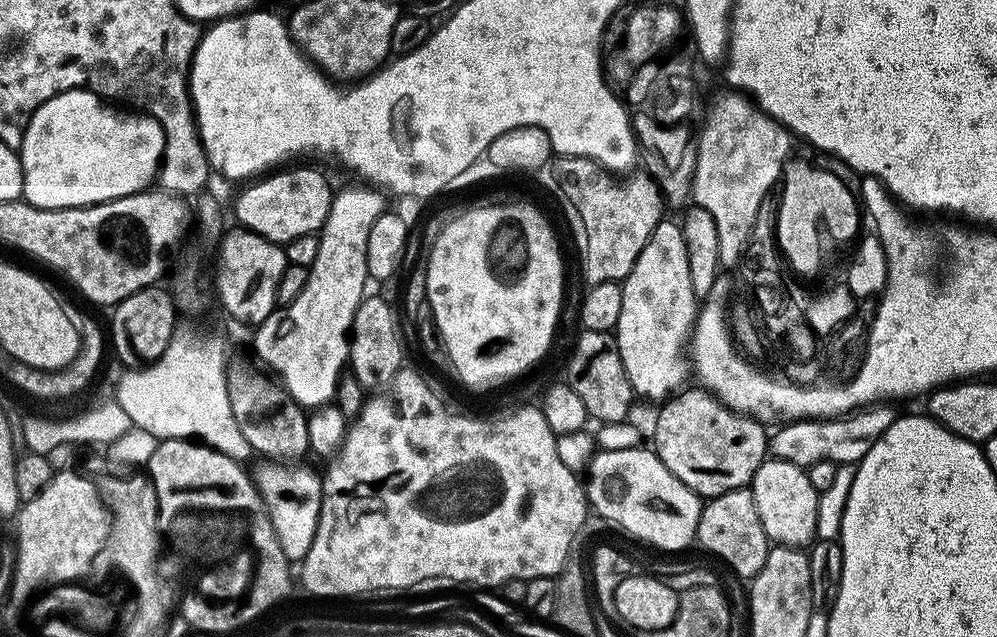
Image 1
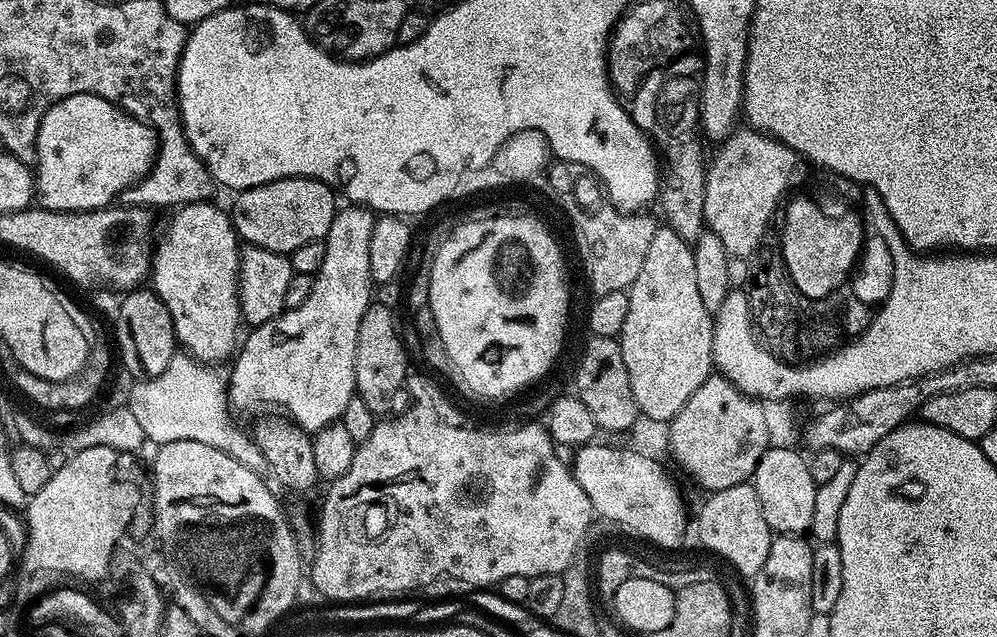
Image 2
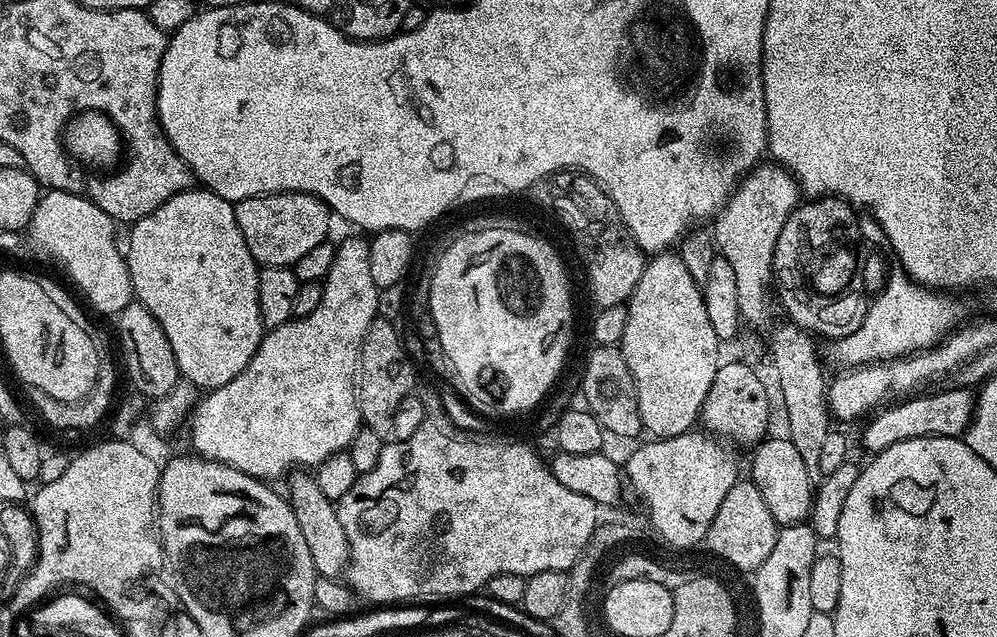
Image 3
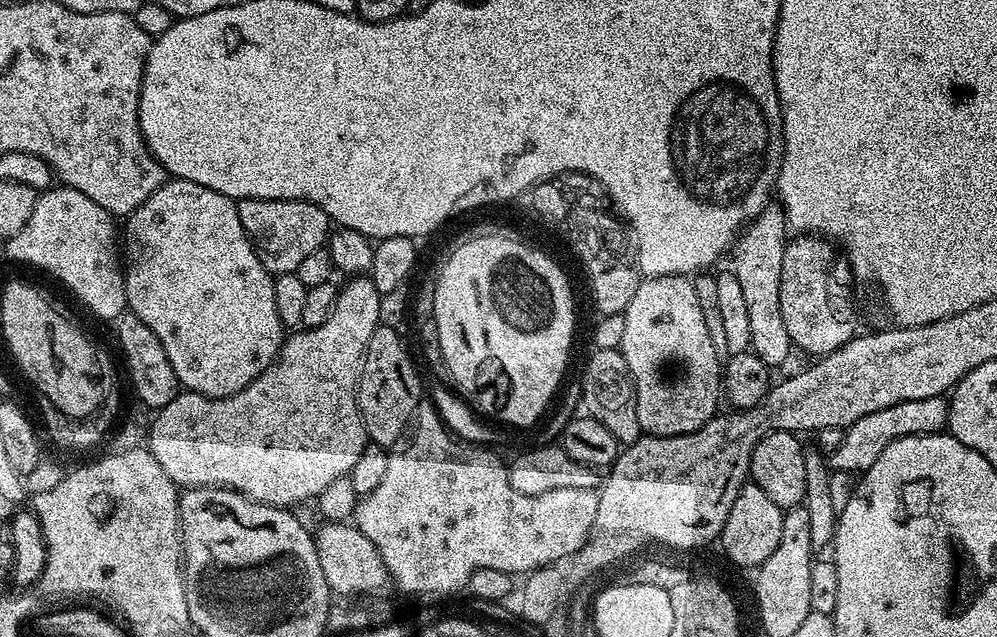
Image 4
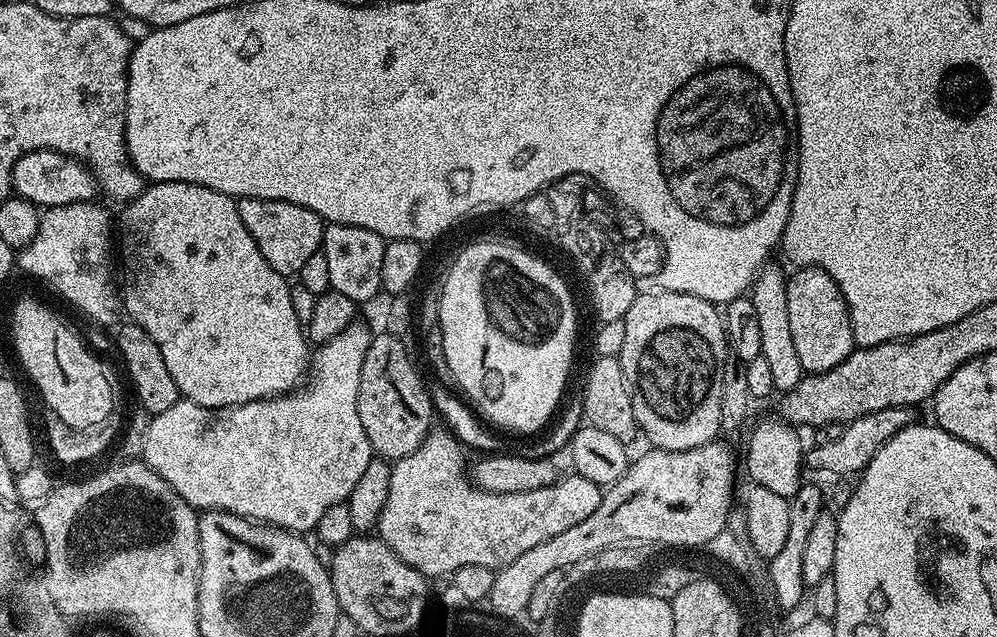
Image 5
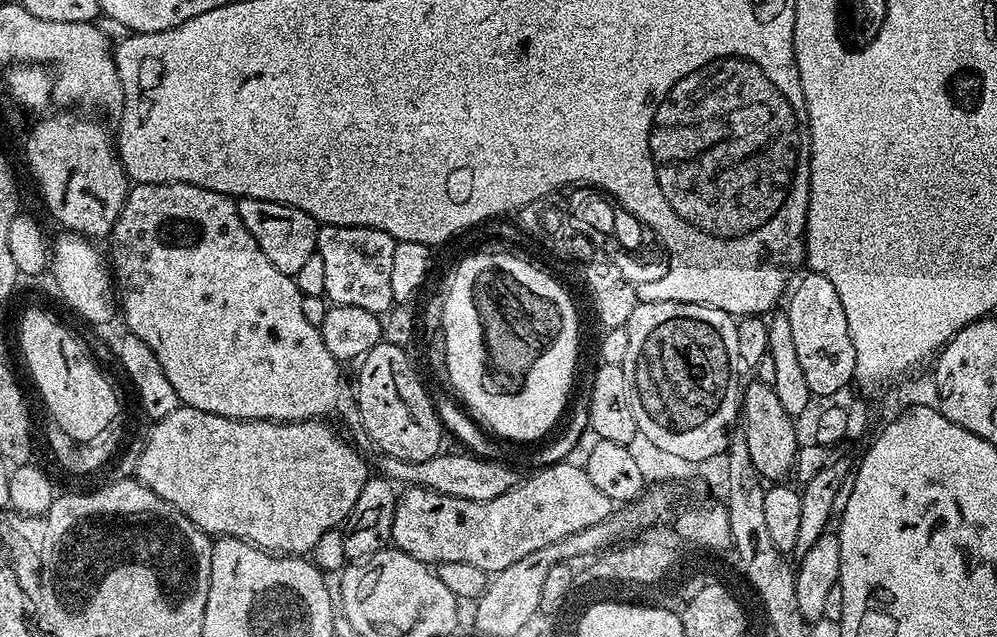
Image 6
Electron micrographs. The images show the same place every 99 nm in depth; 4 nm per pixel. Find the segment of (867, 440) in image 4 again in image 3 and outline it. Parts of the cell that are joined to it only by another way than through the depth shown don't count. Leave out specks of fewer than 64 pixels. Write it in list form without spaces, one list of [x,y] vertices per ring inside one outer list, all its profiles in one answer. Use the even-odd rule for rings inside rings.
[[[955,387],[944,388],[941,392],[925,391],[923,394],[912,394],[899,402],[892,402],[881,407],[871,417],[873,420],[864,428],[865,450],[868,454],[875,454],[894,446],[894,442],[919,436],[963,437],[968,431],[972,413],[976,411],[976,396],[971,387]],[[924,394],[925,396],[920,396]]]

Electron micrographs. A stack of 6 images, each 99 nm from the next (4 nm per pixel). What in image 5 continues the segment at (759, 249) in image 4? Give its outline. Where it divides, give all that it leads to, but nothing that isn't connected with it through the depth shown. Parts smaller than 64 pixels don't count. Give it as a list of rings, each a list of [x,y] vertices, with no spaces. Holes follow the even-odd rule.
[[[769,262],[756,273],[752,281],[750,295],[754,302],[754,310],[758,314],[762,350],[760,356],[766,358],[770,366],[770,374],[774,377],[773,389],[783,394],[790,391],[806,375],[802,362],[798,362],[798,353],[794,346],[794,337],[790,331],[790,313],[786,302],[788,282],[786,272],[783,272],[775,262]]]

